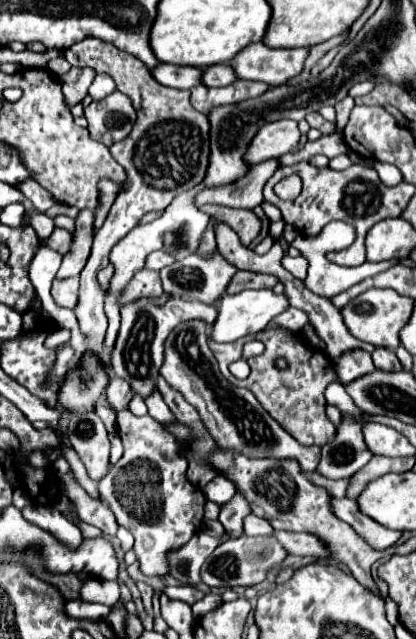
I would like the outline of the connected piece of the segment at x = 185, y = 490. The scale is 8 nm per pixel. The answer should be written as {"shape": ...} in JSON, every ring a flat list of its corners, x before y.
{"shape":[[129,409,117,413,119,437,125,453,99,481,99,495,111,507,117,523,133,533,135,555,141,573,149,577,169,575,167,553,181,549,203,525,205,495,187,479,187,461,179,457,179,441,151,415,135,417]]}

